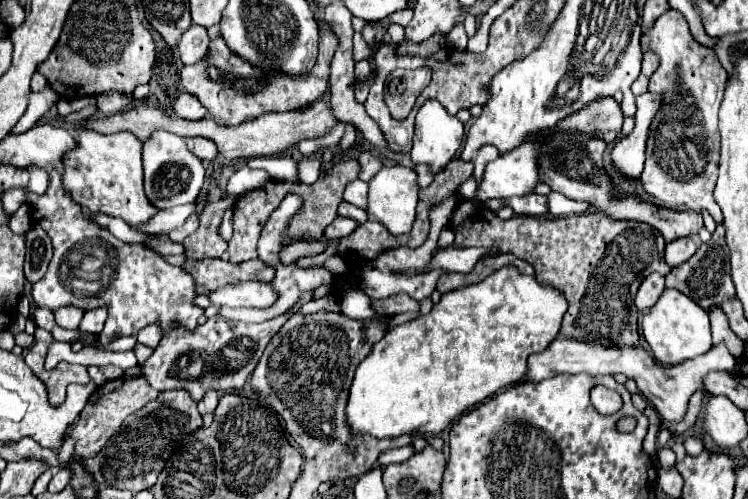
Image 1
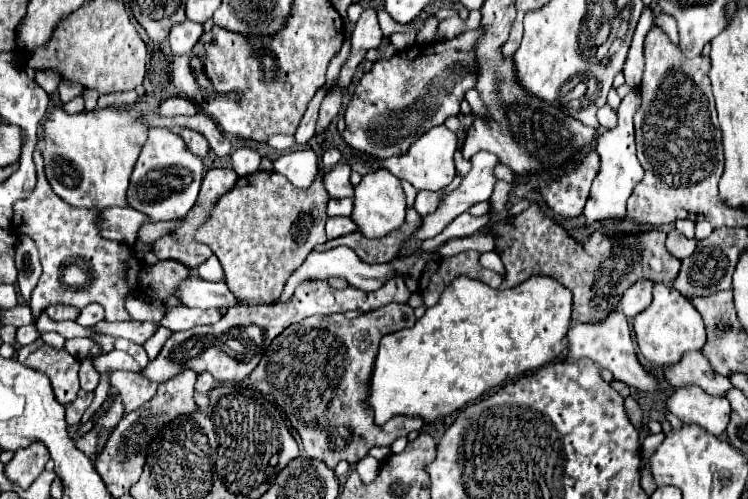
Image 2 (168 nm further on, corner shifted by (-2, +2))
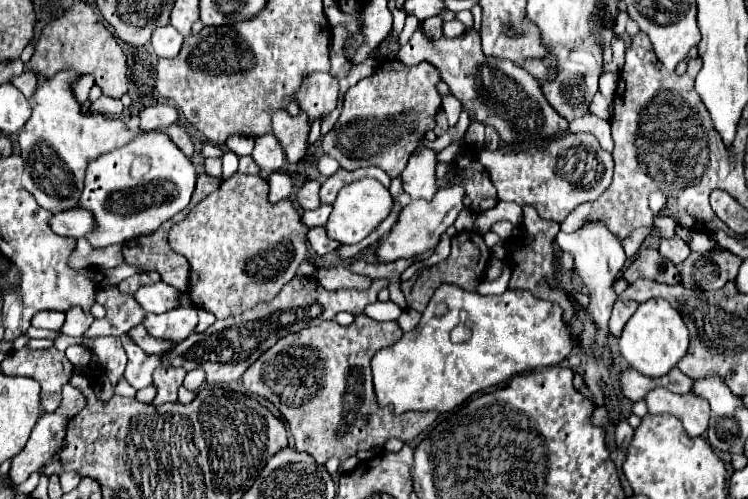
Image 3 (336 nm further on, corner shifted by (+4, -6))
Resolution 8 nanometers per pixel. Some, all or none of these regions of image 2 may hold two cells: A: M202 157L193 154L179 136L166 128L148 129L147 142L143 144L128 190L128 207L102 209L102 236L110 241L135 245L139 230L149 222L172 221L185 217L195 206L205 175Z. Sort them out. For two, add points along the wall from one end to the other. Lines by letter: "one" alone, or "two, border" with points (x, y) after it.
A: two, border (129, 206), (143, 211), (150, 221)

